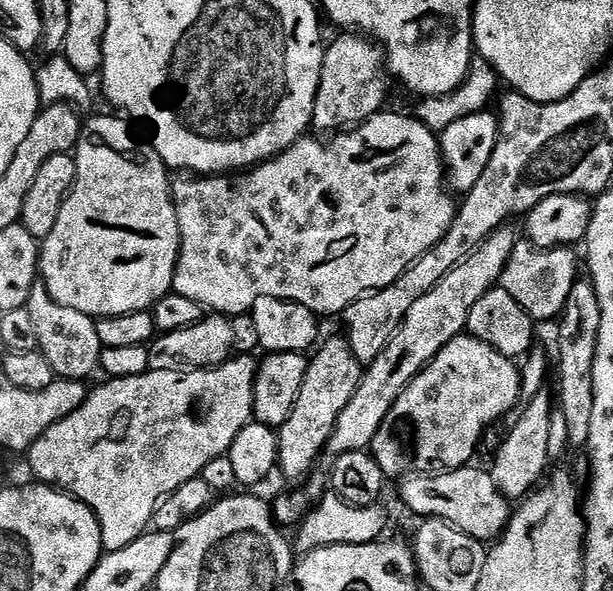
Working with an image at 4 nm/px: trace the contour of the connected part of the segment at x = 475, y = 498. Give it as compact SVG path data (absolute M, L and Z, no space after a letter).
M470 464L457 470L406 477L400 483L406 508L413 514L421 514L422 519L441 518L484 544L500 539L511 517L510 499L501 493L488 469L476 470L475 467Z

